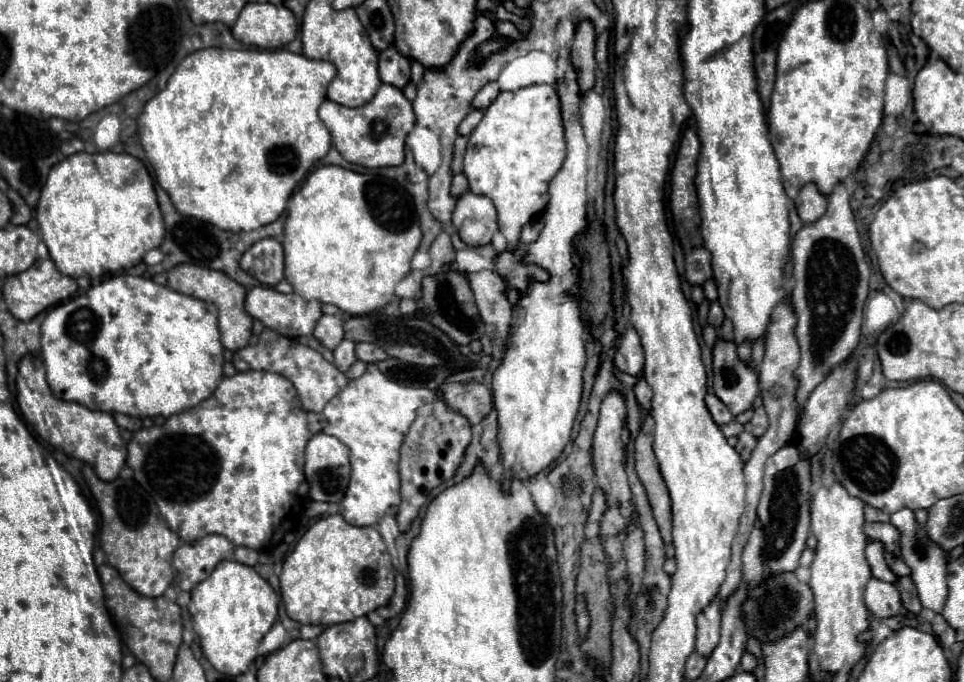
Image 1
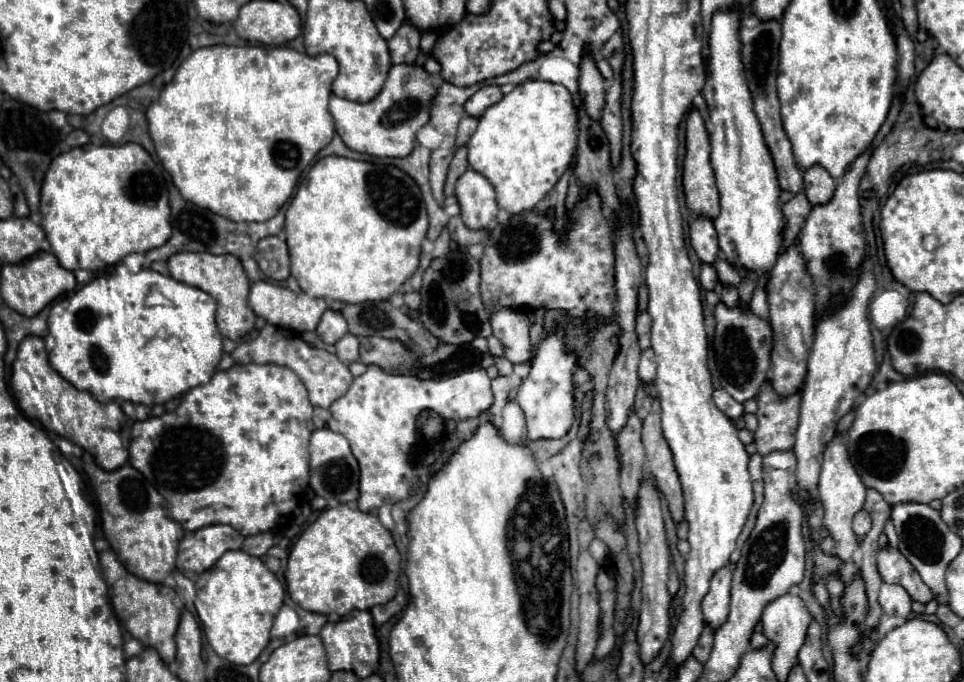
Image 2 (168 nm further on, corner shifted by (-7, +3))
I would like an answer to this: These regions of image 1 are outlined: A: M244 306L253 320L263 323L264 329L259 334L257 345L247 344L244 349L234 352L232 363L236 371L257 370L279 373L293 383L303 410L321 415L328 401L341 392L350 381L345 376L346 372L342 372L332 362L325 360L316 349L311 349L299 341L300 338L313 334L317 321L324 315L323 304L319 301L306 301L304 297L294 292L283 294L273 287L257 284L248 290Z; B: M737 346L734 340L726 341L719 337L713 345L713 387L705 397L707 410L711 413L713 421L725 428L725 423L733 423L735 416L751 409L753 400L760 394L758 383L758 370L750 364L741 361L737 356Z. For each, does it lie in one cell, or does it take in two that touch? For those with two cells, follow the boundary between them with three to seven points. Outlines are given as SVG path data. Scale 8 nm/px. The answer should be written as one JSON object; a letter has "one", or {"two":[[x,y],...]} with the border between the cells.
{"A":{"two":[[264,328],[272,328],[285,336],[298,339]]},"B":{"two":[[710,392],[723,403],[734,416]]}}

